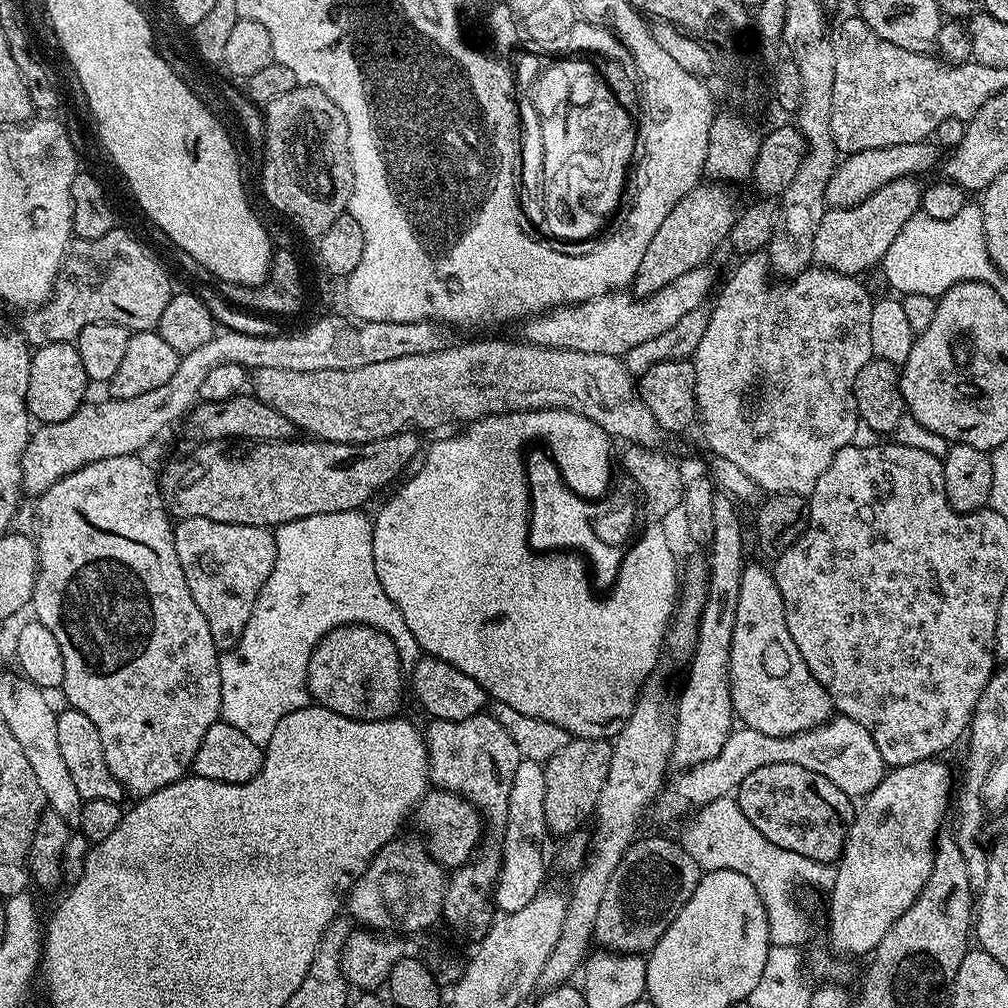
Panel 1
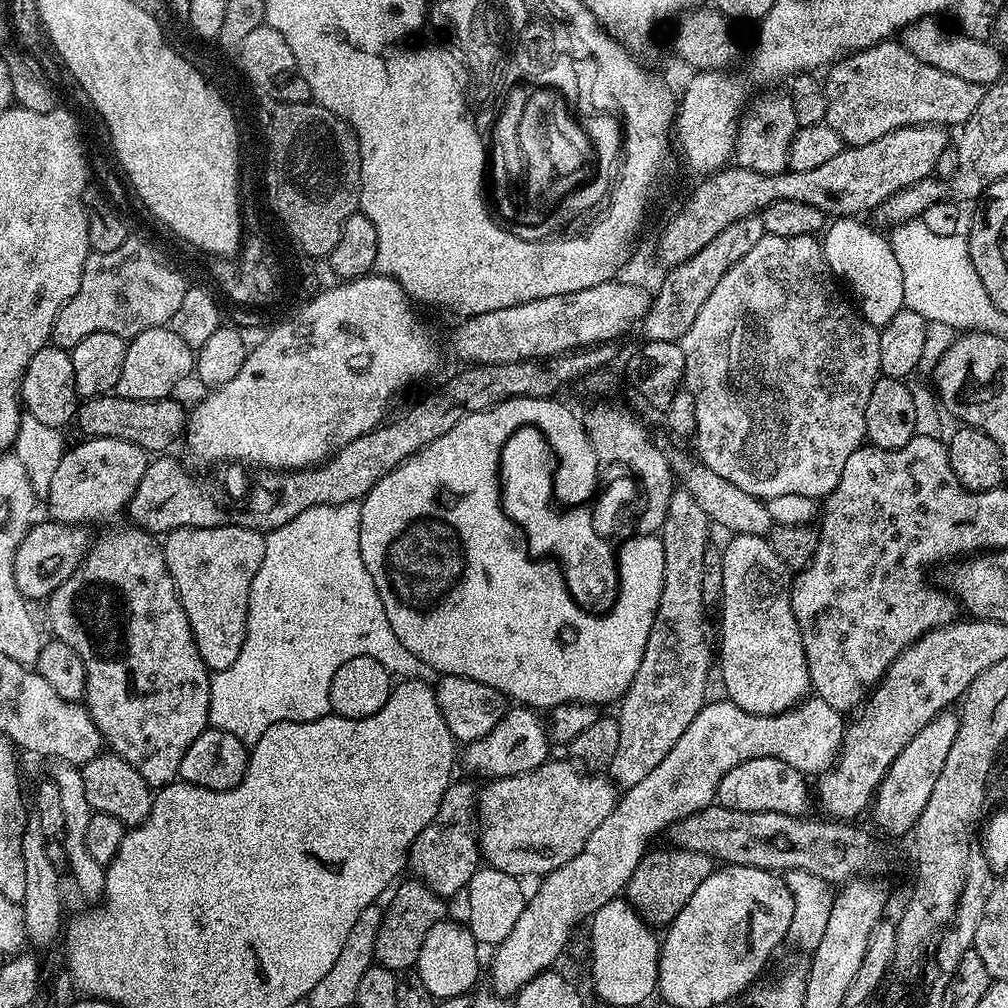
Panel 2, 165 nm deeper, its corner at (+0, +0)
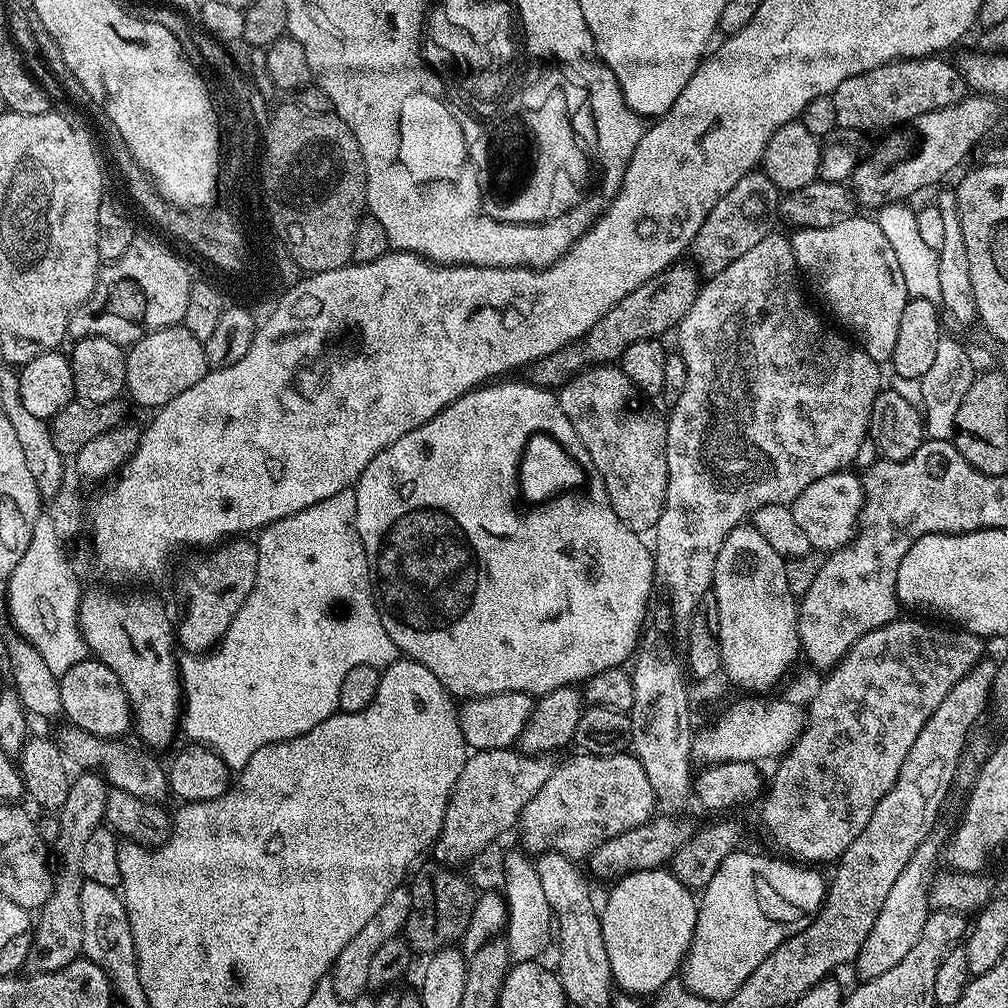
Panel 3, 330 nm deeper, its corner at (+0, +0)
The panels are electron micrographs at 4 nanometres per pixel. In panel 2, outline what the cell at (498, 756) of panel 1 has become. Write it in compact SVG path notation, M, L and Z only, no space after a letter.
M527 706L509 707L500 724L494 726L486 738L478 738L473 744L463 745L462 764L480 776L488 776L484 778L520 776L542 766L550 756L550 737L545 721L536 716L539 715Z

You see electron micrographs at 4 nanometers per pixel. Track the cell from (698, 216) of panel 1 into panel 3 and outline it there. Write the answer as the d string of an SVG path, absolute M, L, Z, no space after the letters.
M968 94L957 104L951 104L949 108L930 110L918 118L909 120L899 130L885 135L883 137L885 140L877 148L875 145L861 160L858 167L852 171L850 187L853 196L856 197L857 205L864 207L865 204L866 207L872 208L871 210L879 210L887 204L907 201L909 199L907 196L912 196L915 192L922 191L923 188L932 188L939 180L946 179L971 154L972 147L991 130L1000 116L999 104L1001 103L995 97Z

